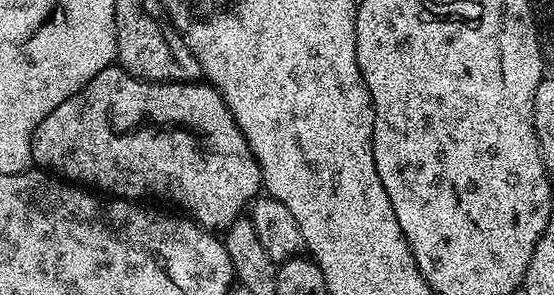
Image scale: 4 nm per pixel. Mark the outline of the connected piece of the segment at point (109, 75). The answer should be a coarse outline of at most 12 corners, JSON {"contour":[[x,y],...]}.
{"contour":[[99,72],[32,164],[226,230],[262,188],[217,88]]}

